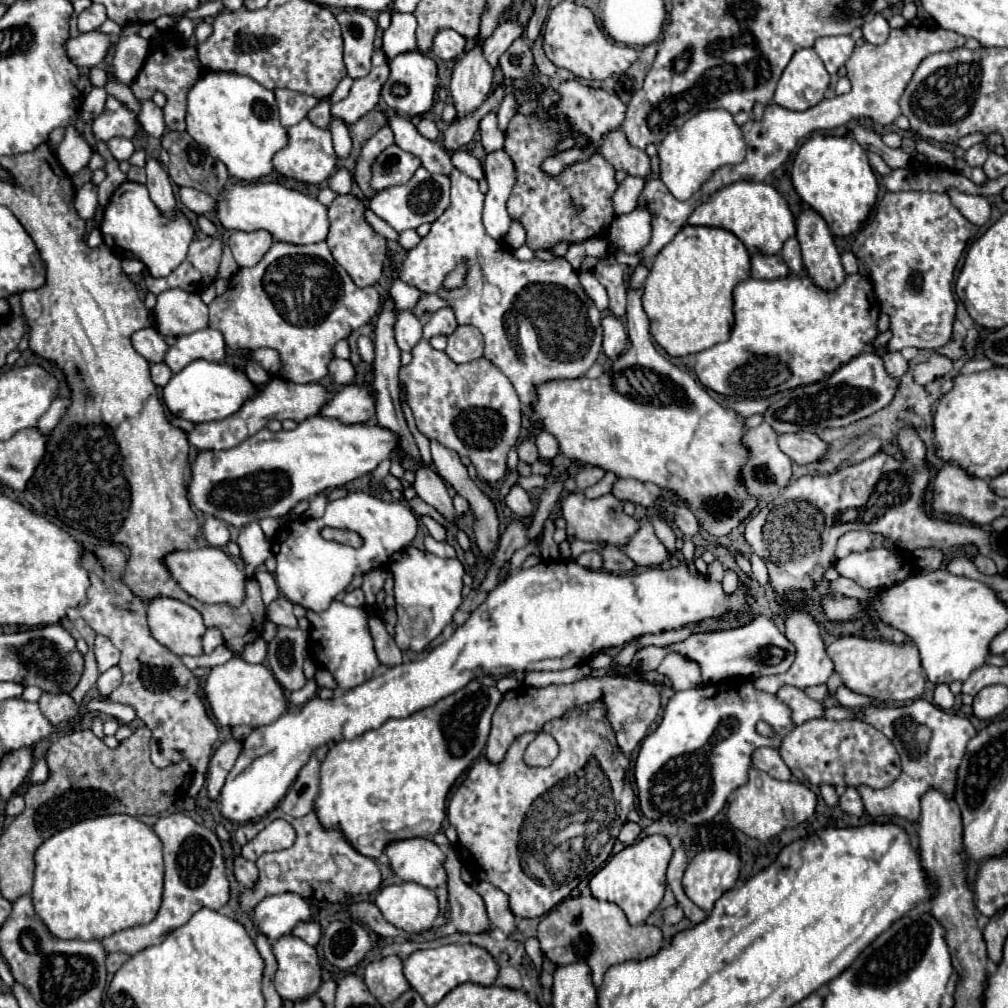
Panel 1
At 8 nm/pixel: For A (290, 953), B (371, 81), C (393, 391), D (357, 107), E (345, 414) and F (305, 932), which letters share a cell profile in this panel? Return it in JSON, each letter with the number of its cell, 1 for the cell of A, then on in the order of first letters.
{"A":1,"B":2,"C":3,"D":2,"E":4,"F":5}

